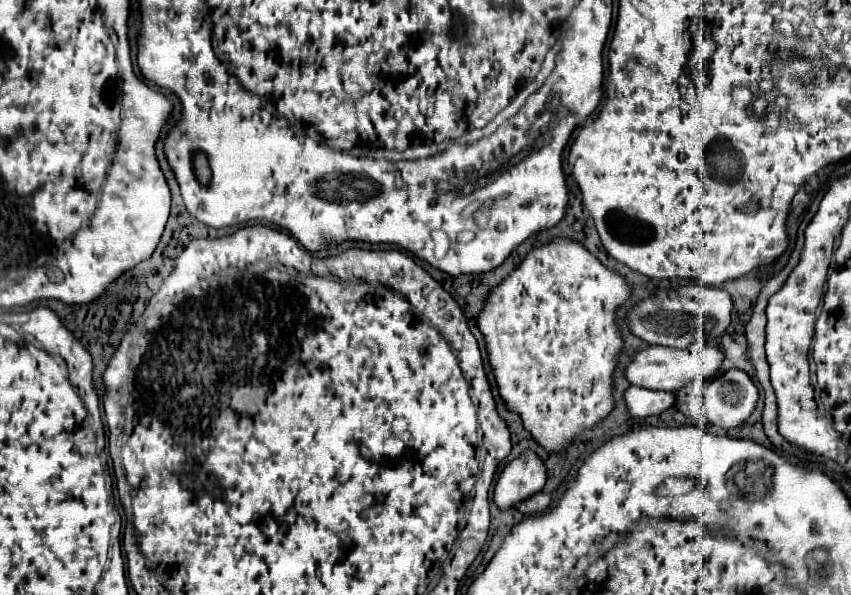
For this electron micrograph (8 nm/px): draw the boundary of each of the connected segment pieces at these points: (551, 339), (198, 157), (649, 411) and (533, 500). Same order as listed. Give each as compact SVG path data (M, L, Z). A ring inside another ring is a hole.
M556 237L550 243L528 251L524 261L500 285L496 285L488 293L488 297L486 297L486 301L484 301L482 309L480 309L480 315L476 317L476 323L478 323L478 327L480 327L480 331L482 331L484 339L486 339L488 363L494 369L494 377L496 377L496 383L498 383L500 397L504 399L506 411L512 411L512 413L520 415L524 429L548 453L556 453L556 455L564 453L582 431L596 427L602 419L606 419L612 413L612 409L614 409L614 395L612 395L614 393L614 387L612 387L612 383L614 383L614 369L618 365L618 357L620 357L620 351L624 347L624 339L622 339L620 327L616 323L616 311L630 297L632 297L632 287L630 287L628 281L624 281L624 277L620 277L616 271L606 269L582 243L578 243L574 239L564 239L564 237Z
M196 153L196 155L194 155L194 170L196 171L196 175L198 175L198 179L200 179L200 175L202 175L204 185L210 181L211 171L209 163L203 153Z
M630 387L626 391L626 403L634 417L650 417L660 415L674 405L674 393L652 391L644 387Z
M538 493L538 495L534 495L534 497L530 497L530 499L522 501L522 503L518 503L516 509L520 513L524 513L524 515L540 515L540 513L546 513L548 511L550 503L552 503L552 497L550 495Z

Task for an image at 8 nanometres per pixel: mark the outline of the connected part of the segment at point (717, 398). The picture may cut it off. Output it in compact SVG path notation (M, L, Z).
M730 369L706 385L704 411L710 423L734 429L748 421L756 409L758 397L760 395L752 379L740 369Z

